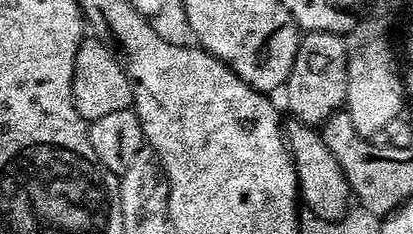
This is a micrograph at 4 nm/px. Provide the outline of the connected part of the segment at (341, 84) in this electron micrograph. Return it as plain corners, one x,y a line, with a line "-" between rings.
323,31
305,32
298,40
290,76
286,78
286,103
295,120
321,125
332,113
343,110
346,102
346,39

